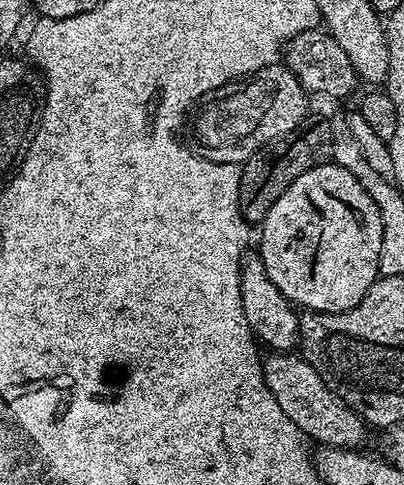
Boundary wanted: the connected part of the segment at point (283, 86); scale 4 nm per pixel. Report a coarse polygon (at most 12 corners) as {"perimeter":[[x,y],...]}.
{"perimeter":[[285,64],[198,118],[210,162],[247,162],[308,116]]}

